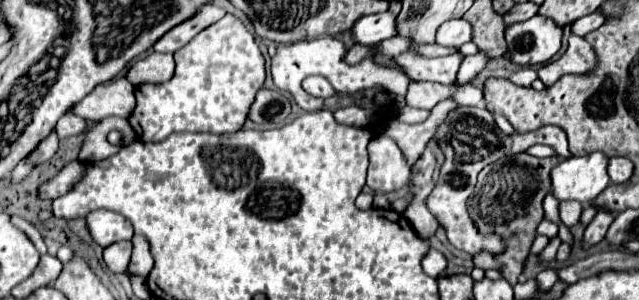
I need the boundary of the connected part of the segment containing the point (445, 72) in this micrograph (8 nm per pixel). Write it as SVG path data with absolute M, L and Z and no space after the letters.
M411 49L409 53L403 53L399 59L395 59L397 65L401 65L407 75L415 81L437 81L437 83L455 83L455 75L461 65L459 53L449 57L437 57L437 59L425 59Z

